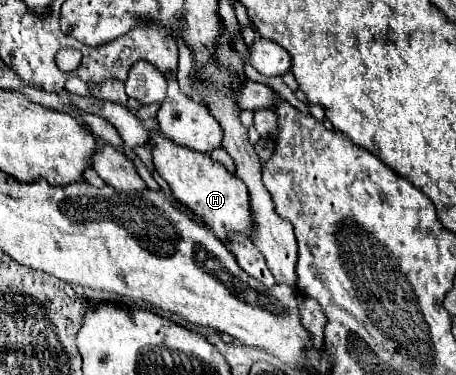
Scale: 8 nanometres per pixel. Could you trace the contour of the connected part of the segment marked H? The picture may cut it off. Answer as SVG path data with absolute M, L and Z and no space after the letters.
M156 127L150 129L148 147L152 151L156 171L160 173L160 177L166 179L174 197L182 205L186 205L192 213L196 213L204 223L208 223L212 233L218 239L224 241L230 231L240 231L246 235L250 233L250 229L252 229L250 197L248 197L246 185L236 175L228 173L210 155L200 155L196 151L188 151L186 147L180 147L178 143L164 139L164 135L160 135L160 131L156 131Z

